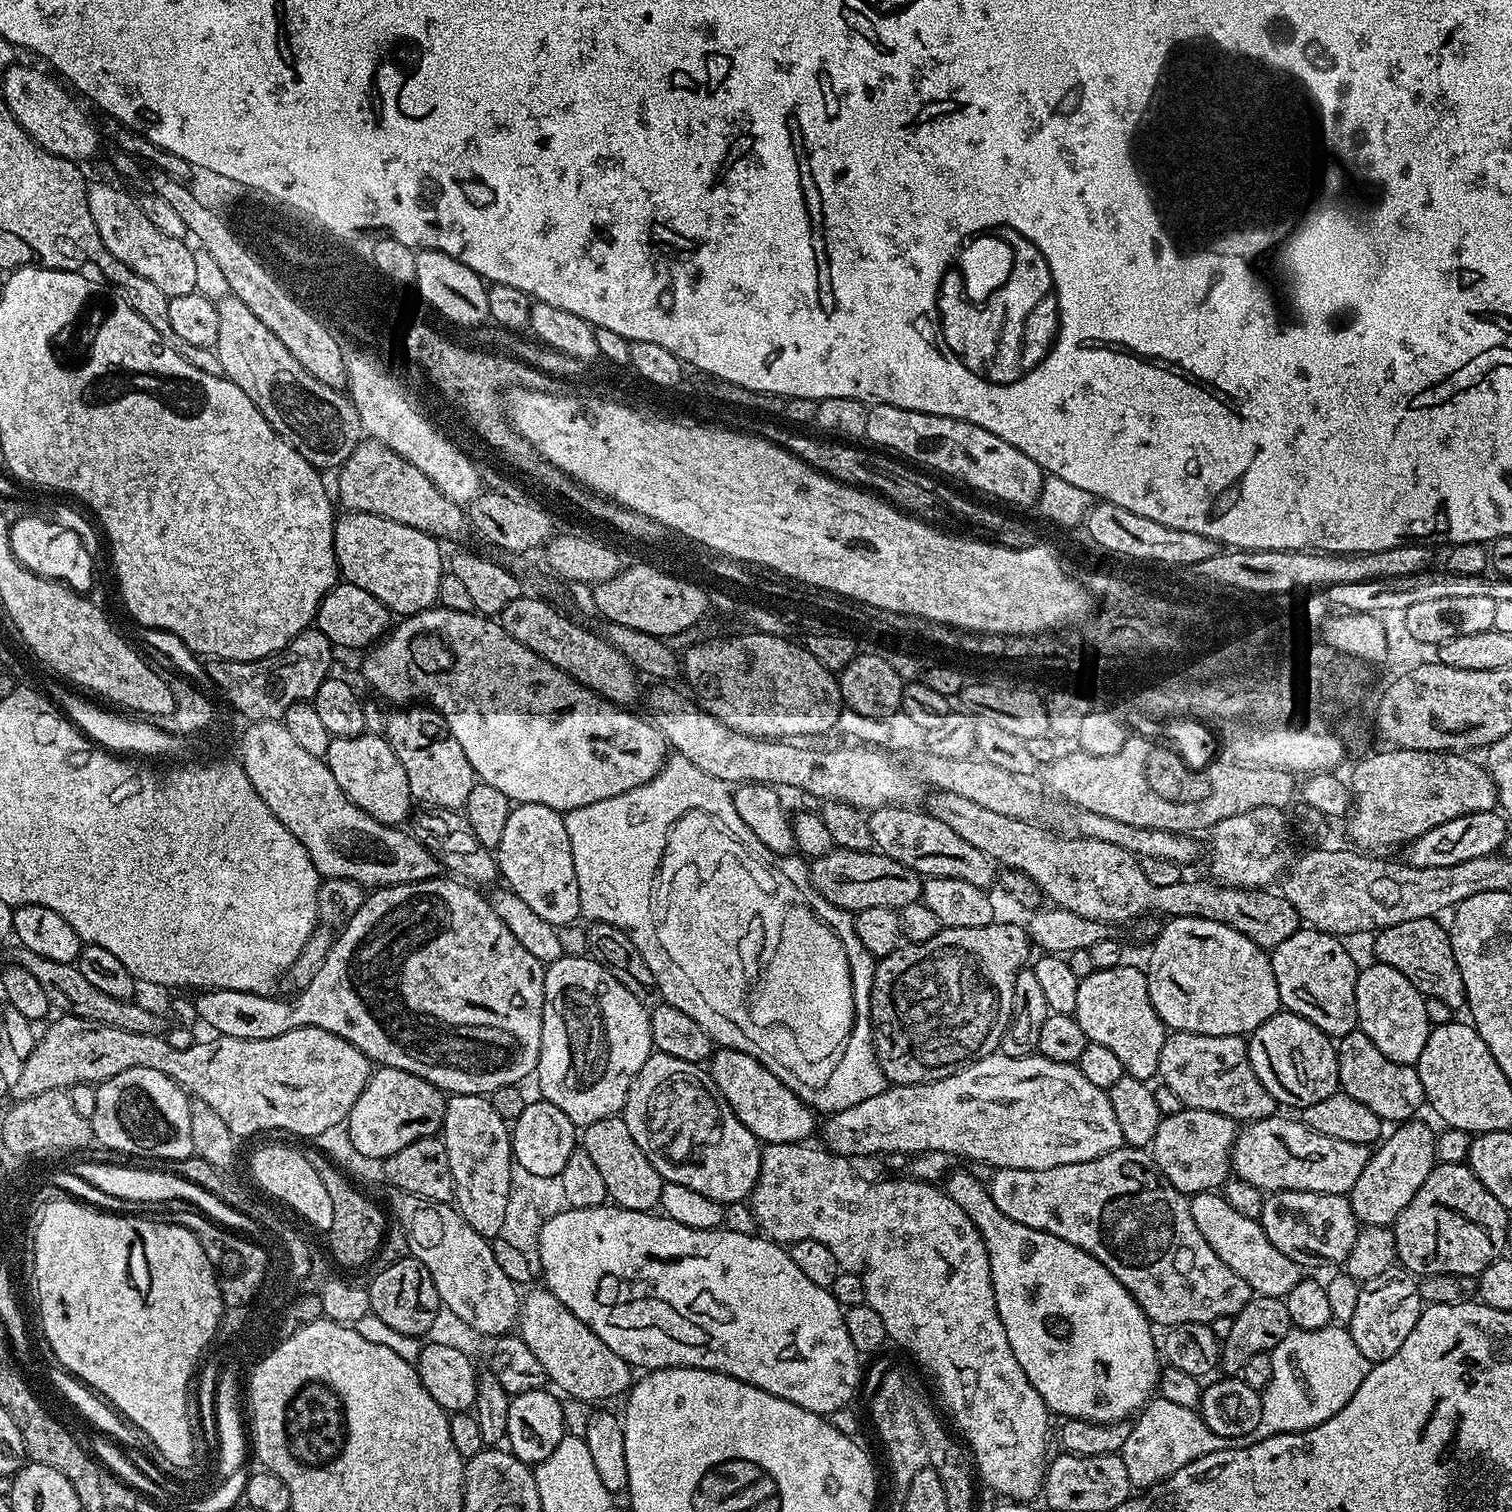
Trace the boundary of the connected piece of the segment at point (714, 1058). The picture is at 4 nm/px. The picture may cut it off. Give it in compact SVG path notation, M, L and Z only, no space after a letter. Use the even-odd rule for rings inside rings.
M723 1046L717 1047L707 1061L706 1071L712 1078L713 1089L719 1096L726 1098L738 1122L742 1122L742 1126L746 1126L746 1130L750 1130L764 1144L798 1144L807 1141L812 1131L817 1131L818 1120L816 1122L812 1117L813 1109L751 1051L739 1052Z

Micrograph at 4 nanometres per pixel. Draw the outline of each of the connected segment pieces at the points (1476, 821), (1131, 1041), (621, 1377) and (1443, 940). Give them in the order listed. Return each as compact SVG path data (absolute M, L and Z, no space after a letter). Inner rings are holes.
M1496 810L1462 814L1462 818L1450 818L1450 822L1442 822L1442 826L1426 830L1426 834L1422 834L1407 845L1407 863L1413 864L1415 868L1437 868L1470 862L1470 858L1497 855L1503 849L1504 840L1510 834L1507 823L1509 824L1509 821Z
M1125 962L1110 970L1097 968L1080 981L1074 1015L1089 1041L1107 1046L1122 1061L1127 1075L1145 1082L1157 1075L1158 1054L1162 1054L1166 1029L1150 1002L1148 977L1143 967L1135 968L1131 962Z
M543 1286L533 1292L524 1292L520 1301L518 1335L530 1346L531 1352L542 1362L549 1381L565 1397L595 1402L608 1400L611 1396L623 1397L634 1383L634 1369L626 1363L582 1318L578 1318L554 1294Z
M1427 916L1414 918L1410 922L1398 922L1398 926L1382 928L1375 933L1376 956L1375 959L1386 966L1394 966L1419 990L1424 997L1433 996L1442 998L1446 1006L1454 1010L1465 1007L1464 987L1462 974L1458 970L1458 962L1454 962L1454 950L1450 946L1448 928L1440 925L1439 919Z

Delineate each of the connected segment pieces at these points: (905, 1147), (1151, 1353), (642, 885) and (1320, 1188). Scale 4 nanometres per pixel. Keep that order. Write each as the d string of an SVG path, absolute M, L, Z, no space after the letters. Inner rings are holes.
M993 1054L976 1060L973 1064L967 1064L962 1070L950 1074L945 1080L935 1080L930 1083L897 1084L888 1086L878 1096L872 1096L868 1100L855 1103L835 1114L829 1115L826 1122L821 1125L821 1143L829 1151L858 1159L858 1156L872 1156L882 1152L906 1152L910 1156L926 1152L947 1152L953 1157L965 1156L968 1160L977 1160L980 1164L992 1164L993 1169L998 1168L1025 1168L1026 1170L1046 1170L1050 1166L1062 1166L1074 1162L1090 1162L1102 1154L1112 1152L1115 1148L1124 1144L1122 1129L1118 1126L1118 1118L1114 1118L1114 1106L1110 1106L1110 1098L1107 1091L1096 1088L1082 1074L1076 1064L1063 1064L1062 1062L1050 1062L1045 1056L1033 1054L1022 1058L1010 1058L1003 1054Z
M964 1170L949 1171L942 1187L950 1198L954 1198L954 1202L958 1202L958 1206L962 1206L962 1210L966 1210L966 1218L970 1218L970 1222L974 1222L974 1226L982 1234L990 1258L994 1298L998 1306L998 1314L1002 1318L1002 1326L1006 1330L1006 1338L1010 1338L1010 1350L1014 1350L1014 1358L1018 1358L1018 1366L1022 1366L1034 1390L1042 1394L1049 1413L1056 1415L1057 1412L1060 1418L1089 1420L1095 1424L1118 1424L1135 1417L1147 1402L1152 1400L1157 1391L1162 1371L1162 1356L1158 1351L1157 1337L1156 1340L1152 1337L1152 1331L1154 1331L1152 1321L1138 1306L1138 1302L1134 1302L1126 1286L1122 1286L1122 1282L1118 1282L1118 1278L1114 1278L1114 1274L1110 1274L1110 1270L1106 1270L1106 1266L1102 1266L1098 1258L1086 1254L1086 1250L1078 1250L1078 1246L1070 1246L1070 1242L1062 1242L1062 1238L1054 1238L1054 1234L1046 1234L1022 1222L1014 1222L1014 1218L1006 1218L1006 1214L1002 1214L1002 1210L994 1206L994 1198L988 1192L988 1184L978 1180L974 1173Z
M672 754L665 759L662 767L657 768L653 776L648 777L646 782L633 784L632 788L625 792L616 792L614 798L592 800L588 808L578 806L571 809L570 818L565 819L564 825L566 834L572 836L570 854L578 857L578 867L574 870L574 875L578 882L578 898L583 919L588 922L608 923L624 931L638 948L642 958L648 961L650 950L646 950L646 945L656 940L652 923L649 923L648 910L650 908L656 910L658 934L660 934L664 932L664 924L660 924L660 920L668 920L668 908L672 908L672 920L680 916L680 940L664 940L664 947L672 954L673 960L680 962L680 966L684 968L686 980L691 980L698 988L698 993L702 994L705 1005L712 1005L721 1020L731 1021L731 1025L746 1036L748 1047L753 1053L759 1054L765 1061L771 1062L777 1069L784 1072L788 1070L800 1072L804 1080L821 1080L823 1075L832 1068L834 1054L837 1053L837 1048L840 1048L840 1043L849 1039L852 1049L856 1048L855 1052L864 1052L864 1056L855 1055L854 1059L860 1060L860 1064L868 1064L868 1045L872 1043L872 987L878 963L877 957L872 956L870 950L866 950L866 946L862 944L862 938L858 938L853 913L844 912L838 906L826 902L826 898L813 895L814 889L807 861L794 854L777 854L768 848L742 821L742 817L738 815L734 806L733 798L731 785L722 782L721 779L713 778L711 774L706 774L706 770L694 766L690 758ZM840 936L844 936L844 944L848 944L848 952L852 952L852 964L856 964L856 979L853 987L848 985L848 972L844 971L844 954L840 944L836 942L840 940Z
M1277 1114L1267 1116L1264 1120L1253 1120L1239 1129L1232 1147L1231 1171L1235 1179L1245 1180L1250 1185L1260 1188L1264 1194L1298 1190L1343 1196L1351 1193L1354 1182L1358 1182L1358 1174L1366 1170L1369 1155L1370 1148L1367 1144L1338 1142L1334 1138L1326 1138L1326 1134L1318 1134L1310 1130L1299 1119L1287 1120L1283 1114Z

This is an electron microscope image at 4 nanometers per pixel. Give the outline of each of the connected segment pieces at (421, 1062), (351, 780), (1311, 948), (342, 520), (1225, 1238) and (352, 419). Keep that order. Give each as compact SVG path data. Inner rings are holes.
M437 878L434 880L419 880L418 882L410 882L409 884L395 884L389 888L378 888L369 891L365 895L361 908L352 916L348 917L346 923L339 929L338 935L333 939L332 949L326 954L326 962L322 962L322 970L318 970L318 974L314 974L314 978L305 988L299 989L296 1001L292 1000L275 1000L275 995L261 994L259 992L243 992L242 990L226 990L225 988L210 988L199 993L200 996L194 1000L196 1008L196 1019L200 1024L204 1023L206 1027L213 1028L211 1031L218 1036L229 1036L230 1038L246 1038L247 1040L265 1040L266 1038L278 1038L278 1034L286 1034L295 1028L321 1028L322 1030L330 1030L330 1034L338 1034L338 1038L342 1038L346 1042L350 1042L358 1050L362 1050L362 1054L366 1054L369 1060L377 1065L386 1068L397 1068L398 1070L406 1070L410 1074L414 1074L418 1078L422 1078L426 1082L433 1084L435 1088L440 1089L445 1094L453 1096L482 1096L490 1094L494 1090L498 1090L498 1086L510 1086L511 1084L519 1085L520 1080L524 1080L533 1075L538 1066L538 1058L542 1048L542 1006L544 1005L544 970L545 965L541 964L538 958L534 958L534 954L530 954L530 950L526 950L526 946L522 946L522 942L518 942L518 938L514 938L514 934L510 934L510 930L506 930L506 926L502 926L502 918L498 918L498 914L494 914L491 903L487 899L484 900L475 892L475 887L469 886L467 883L461 882L456 878Z
M383 735L333 736L322 759L330 774L334 774L334 782L342 786L342 794L346 794L354 806L366 810L370 818L383 824L400 826L411 817L414 801L406 769L402 767L402 762L398 762L398 754L394 754L390 742Z
M1311 926L1301 927L1300 931L1296 935L1286 938L1286 942L1279 944L1277 948L1271 949L1270 959L1272 961L1272 969L1274 970L1274 978L1278 982L1278 990L1280 991L1280 1003L1287 1011L1298 1014L1302 1018L1306 1018L1310 1022L1314 1022L1314 1026L1318 1026L1318 1030L1322 1030L1326 1035L1339 1038L1357 1031L1357 1024L1354 1021L1358 1016L1358 1002L1354 998L1354 968L1352 972L1352 956L1348 952L1344 952L1343 943L1338 942L1337 937L1327 934L1321 934L1317 928Z
M345 511L343 515L344 516L337 515L334 520L334 554L336 555L336 567L339 575L343 577L347 583L353 584L354 586L362 586L362 590L366 590L366 594L374 594L374 598L378 598L378 602L382 602L388 607L389 612L400 618L414 616L417 612L424 612L437 603L438 586L442 582L446 571L446 556L440 553L442 544L437 537L431 536L429 532L414 530L414 526L402 526L402 522L390 522L378 514Z
M1219 1191L1197 1192L1190 1200L1194 1222L1206 1242L1210 1242L1210 1250L1238 1274L1252 1287L1253 1293L1257 1296L1287 1296L1294 1286L1302 1279L1301 1265L1295 1264L1270 1238L1266 1238L1264 1228L1260 1225L1259 1219L1251 1220L1237 1210L1224 1198Z
M224 294L224 297L216 300L216 309L218 342L215 349L218 359L222 361L224 376L233 380L248 395L250 402L258 406L266 422L270 422L273 430L290 446L294 446L294 450L298 450L298 454L302 454L306 462L313 464L317 470L339 469L341 464L348 461L350 454L354 454L354 450L365 435L351 399L343 391L318 382L318 378L314 378L314 374L304 369L298 358L294 358L294 354L290 354L290 350L286 350L286 346L282 346L282 342L274 338L271 330L266 330L265 324L246 306L246 302L242 302L234 295Z

